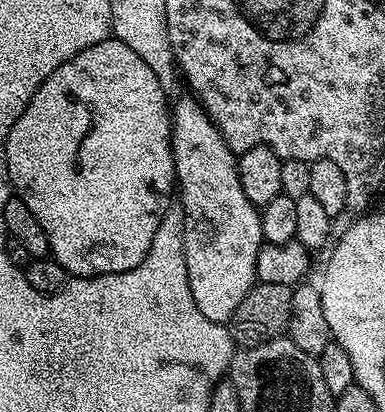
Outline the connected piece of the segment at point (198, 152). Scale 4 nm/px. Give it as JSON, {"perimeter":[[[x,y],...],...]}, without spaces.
{"perimeter":[[[192,97],[174,102],[171,107],[171,122],[173,125],[173,164],[175,165],[176,186],[179,188],[179,205],[185,214],[185,256],[187,257],[187,281],[191,285],[191,297],[195,297],[195,305],[203,317],[212,323],[228,324],[229,318],[235,313],[239,301],[249,292],[257,277],[257,254],[262,245],[261,237],[261,213],[258,207],[251,201],[247,201],[247,195],[243,193],[243,185],[239,185],[239,173],[237,172],[237,155],[223,141],[219,129],[211,121],[211,117],[201,108],[200,103]]]}

